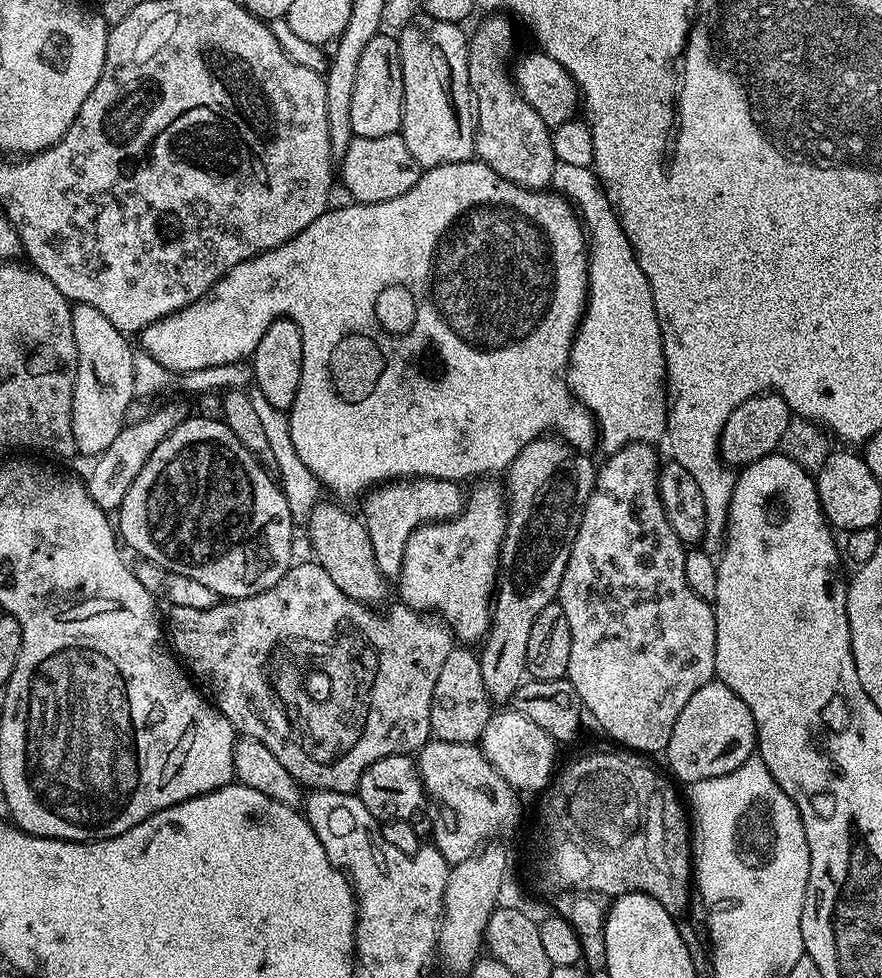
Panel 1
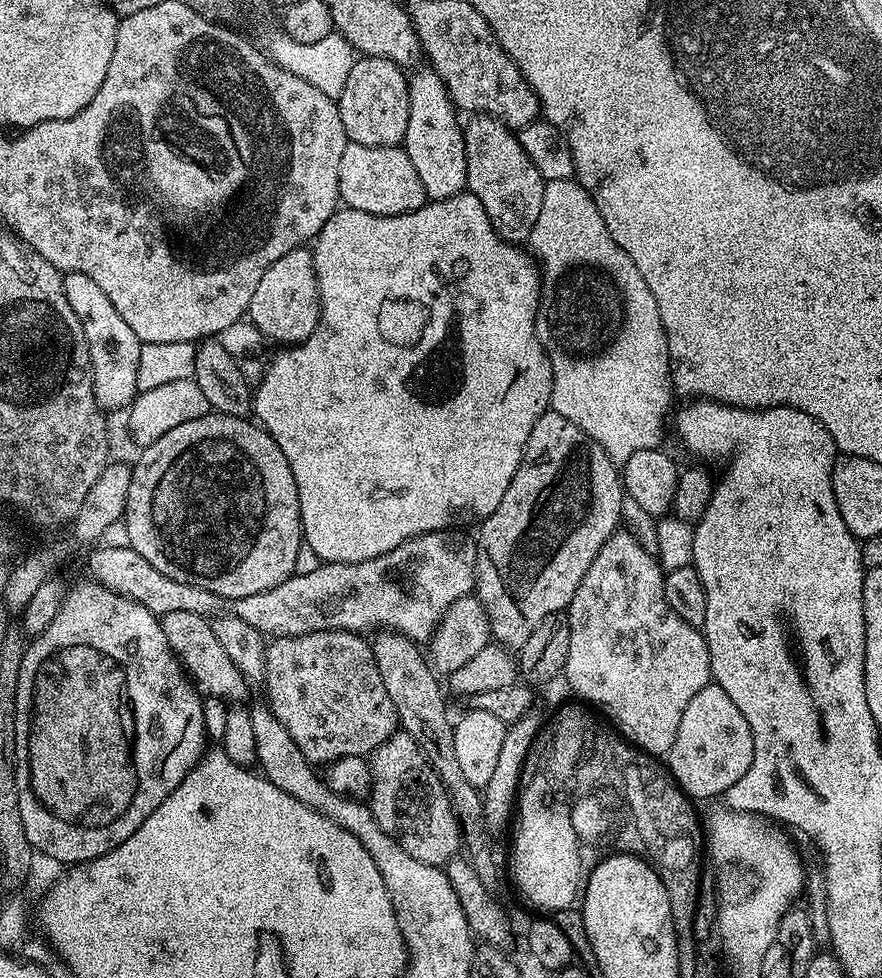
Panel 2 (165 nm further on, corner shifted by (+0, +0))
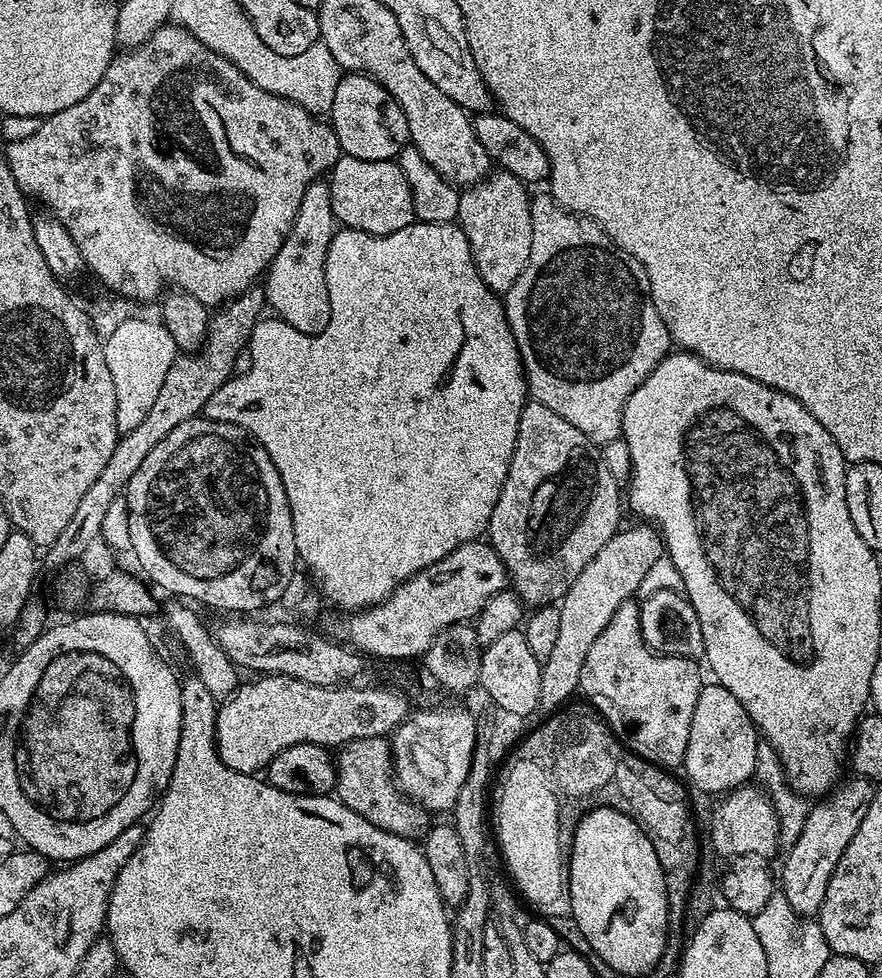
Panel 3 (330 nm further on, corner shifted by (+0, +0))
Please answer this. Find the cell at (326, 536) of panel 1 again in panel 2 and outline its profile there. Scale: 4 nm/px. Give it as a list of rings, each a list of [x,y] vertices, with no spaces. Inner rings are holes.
[[[377,631],[371,645],[378,674],[382,674],[382,682],[386,686],[386,694],[390,694],[390,702],[394,702],[396,707],[399,727],[407,736],[414,738],[420,752],[428,759],[428,765],[444,783],[452,811],[460,819],[463,851],[468,851],[467,859],[478,878],[482,878],[489,890],[495,889],[500,868],[492,853],[493,837],[484,820],[484,801],[478,789],[466,782],[466,774],[462,774],[462,765],[458,763],[458,754],[454,751],[454,720],[448,717],[448,704],[444,701],[444,692],[436,681],[438,676],[429,657],[420,653],[421,645],[417,641],[406,638],[400,632]]]

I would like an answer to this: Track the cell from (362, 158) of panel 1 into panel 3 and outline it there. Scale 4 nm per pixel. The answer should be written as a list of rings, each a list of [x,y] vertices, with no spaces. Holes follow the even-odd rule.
[[[341,154],[326,183],[330,190],[330,206],[337,221],[345,228],[385,236],[410,226],[416,220],[410,182],[406,182],[406,174],[402,174],[396,160],[367,160]]]

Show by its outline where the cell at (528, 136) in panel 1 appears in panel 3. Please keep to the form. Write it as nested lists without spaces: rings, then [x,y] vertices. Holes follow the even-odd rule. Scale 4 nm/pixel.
[[[503,170],[493,171],[487,178],[461,191],[456,220],[466,234],[466,242],[470,242],[474,266],[491,292],[508,292],[522,270],[526,270],[526,262],[530,262],[531,205],[524,181]]]

